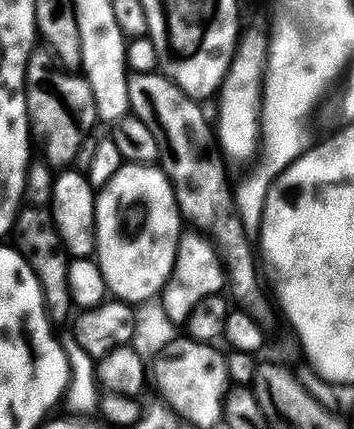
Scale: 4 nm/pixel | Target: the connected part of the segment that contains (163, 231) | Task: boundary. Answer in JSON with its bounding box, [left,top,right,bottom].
[95,164,182,304]

